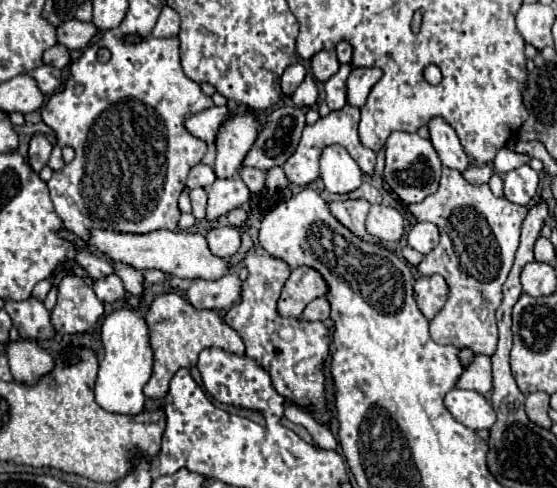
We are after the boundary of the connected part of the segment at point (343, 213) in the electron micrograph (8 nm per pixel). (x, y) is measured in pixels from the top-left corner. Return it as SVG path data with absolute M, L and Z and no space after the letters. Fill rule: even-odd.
M334 200L328 208L336 216L336 220L342 222L350 232L364 238L366 242L376 242L364 228L364 220L370 208L366 200Z

